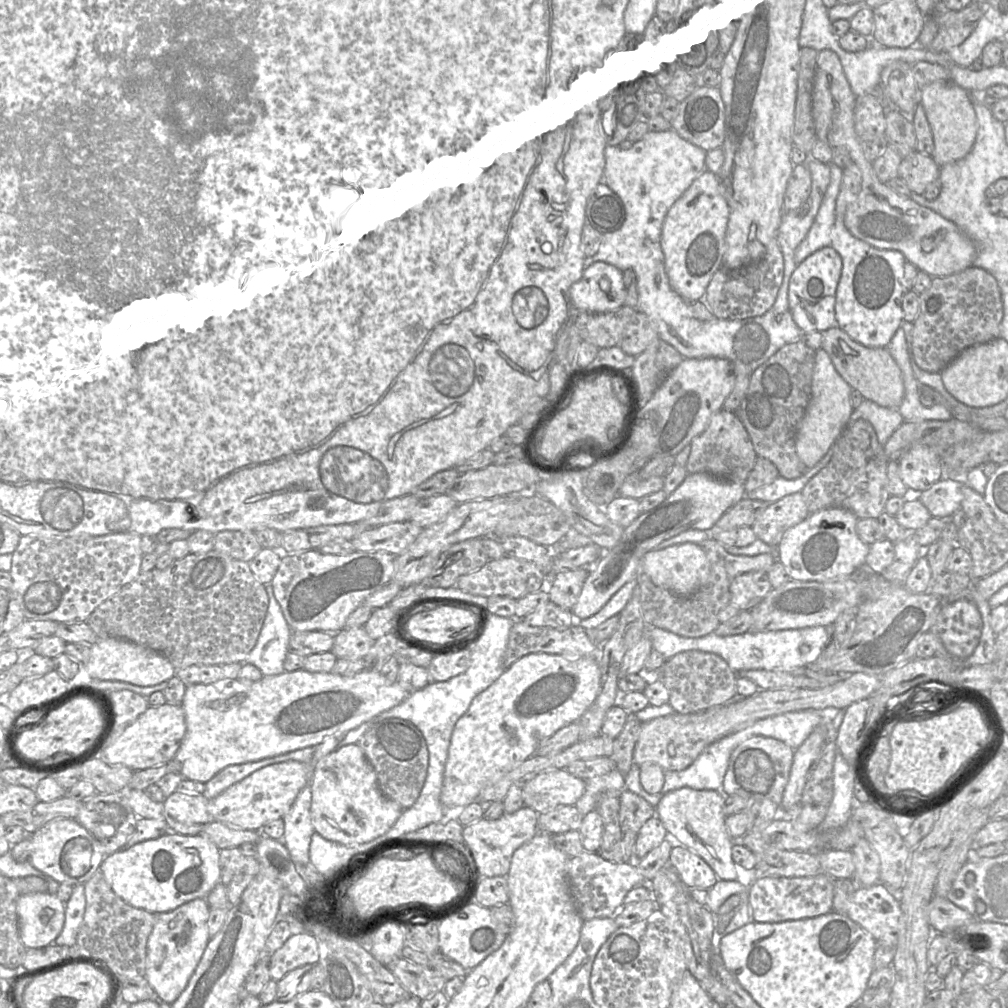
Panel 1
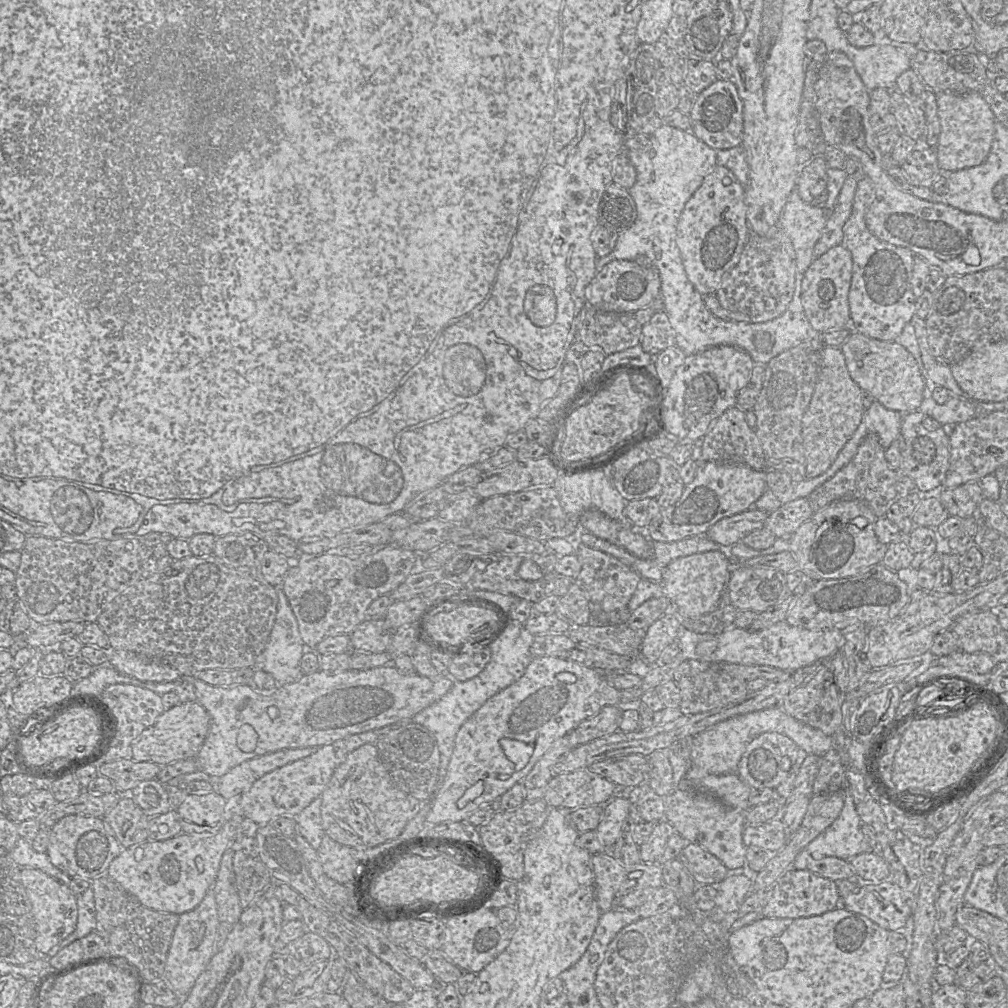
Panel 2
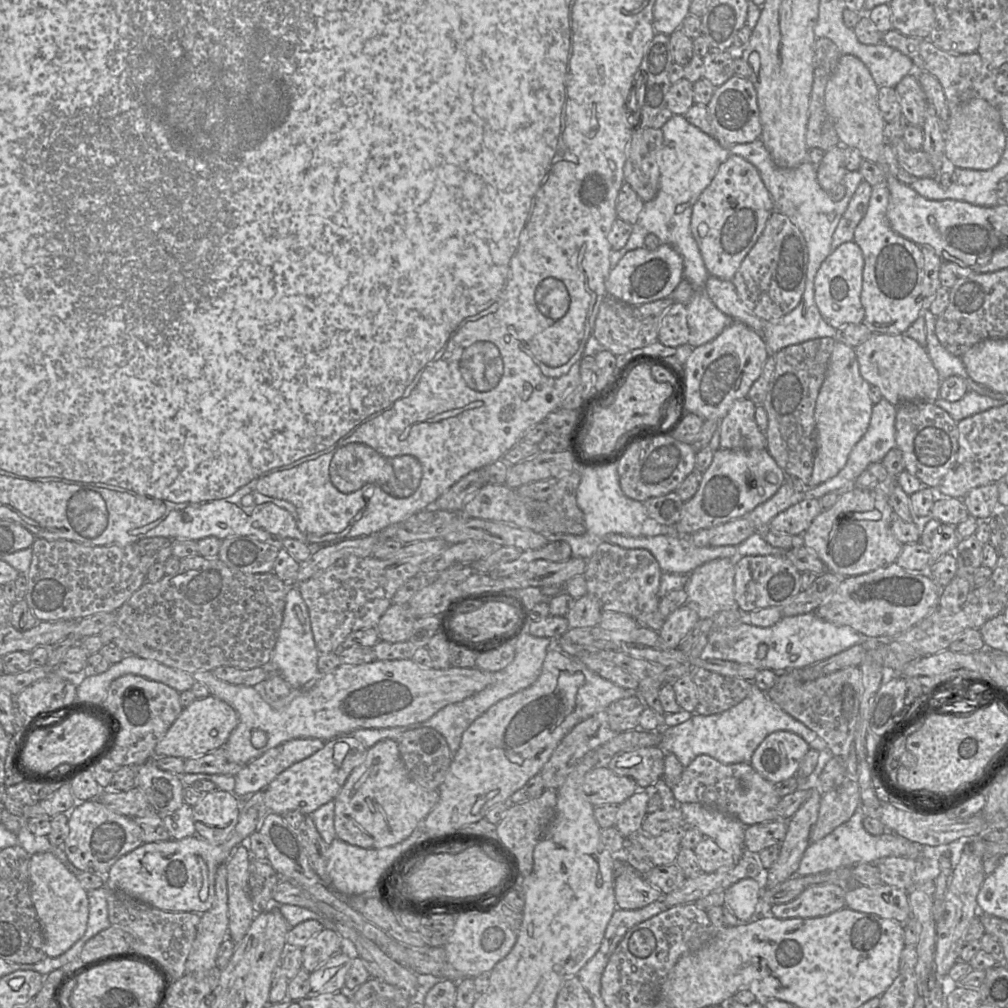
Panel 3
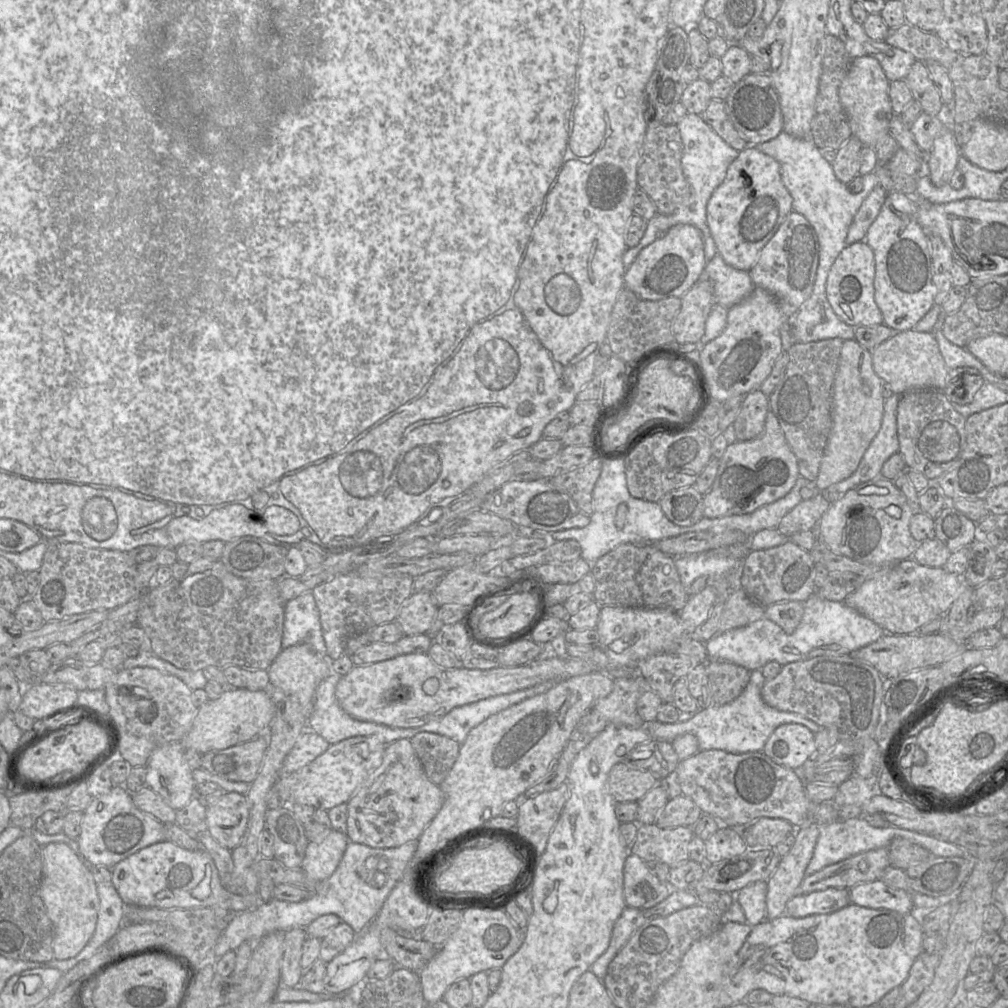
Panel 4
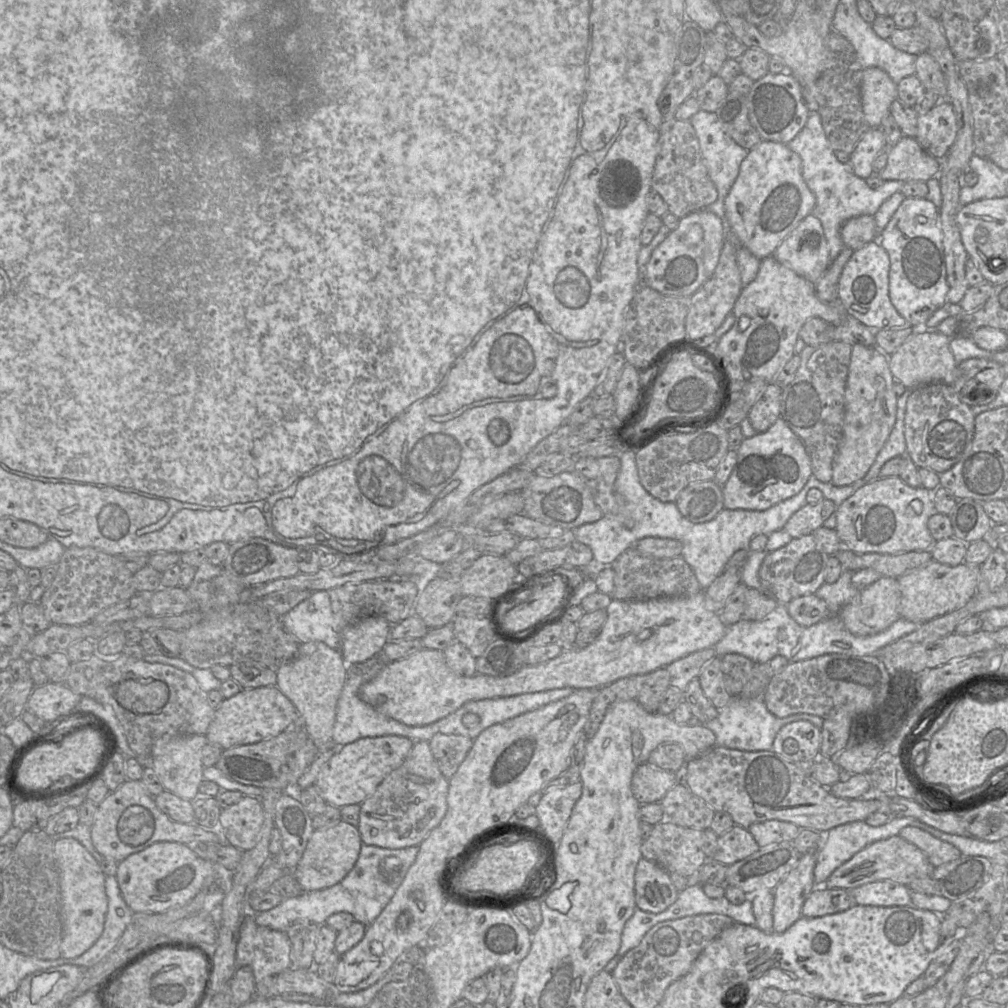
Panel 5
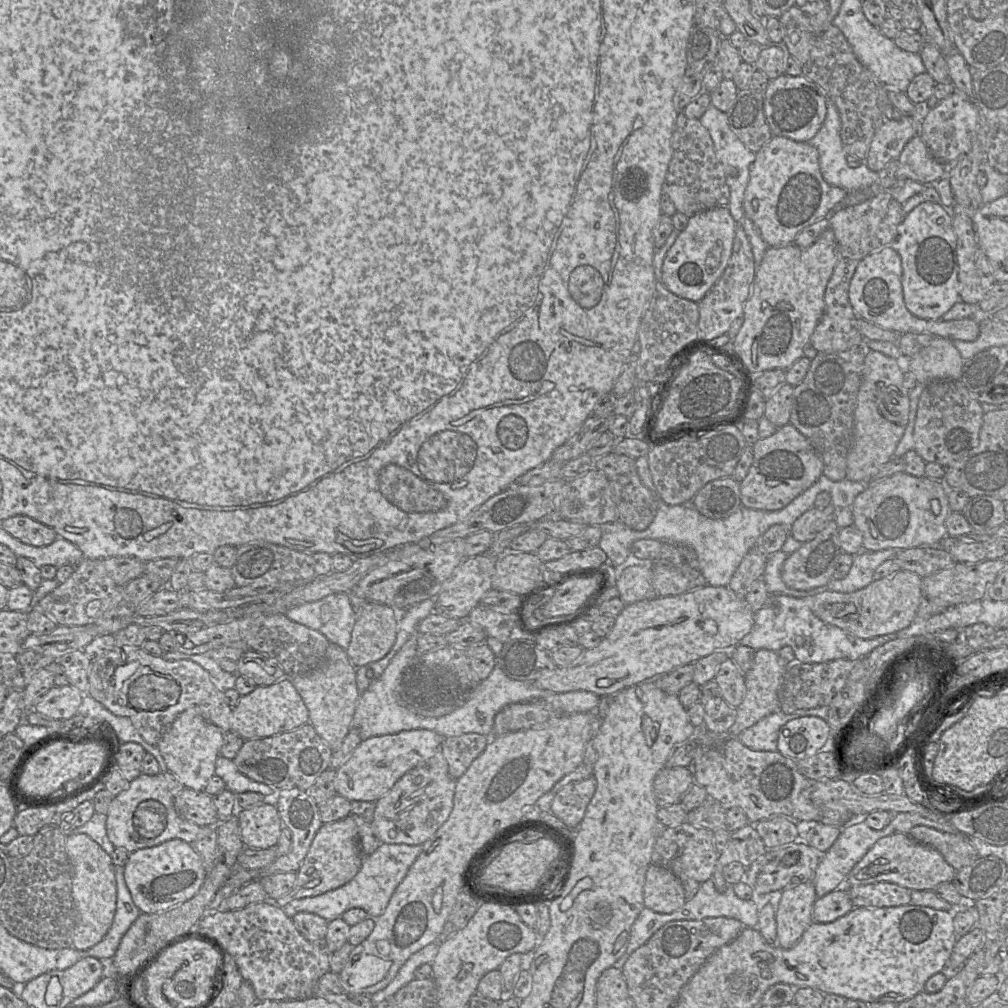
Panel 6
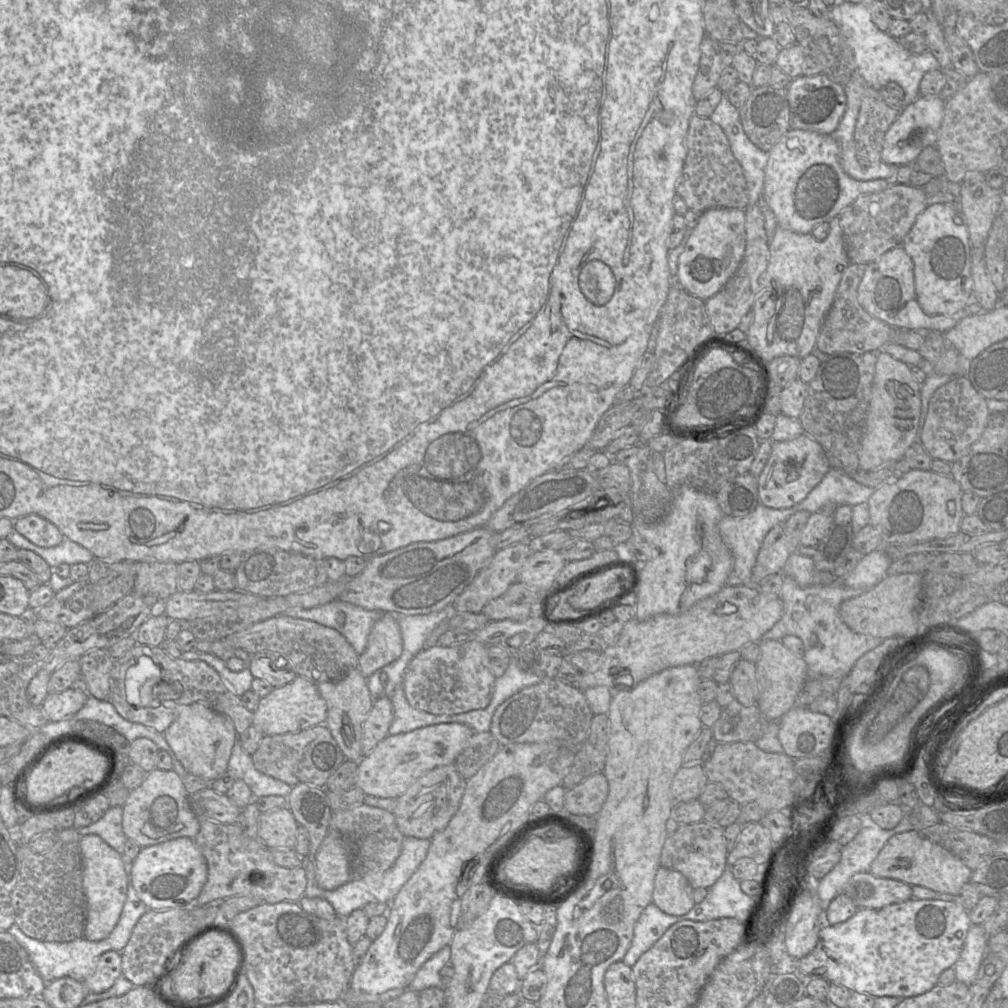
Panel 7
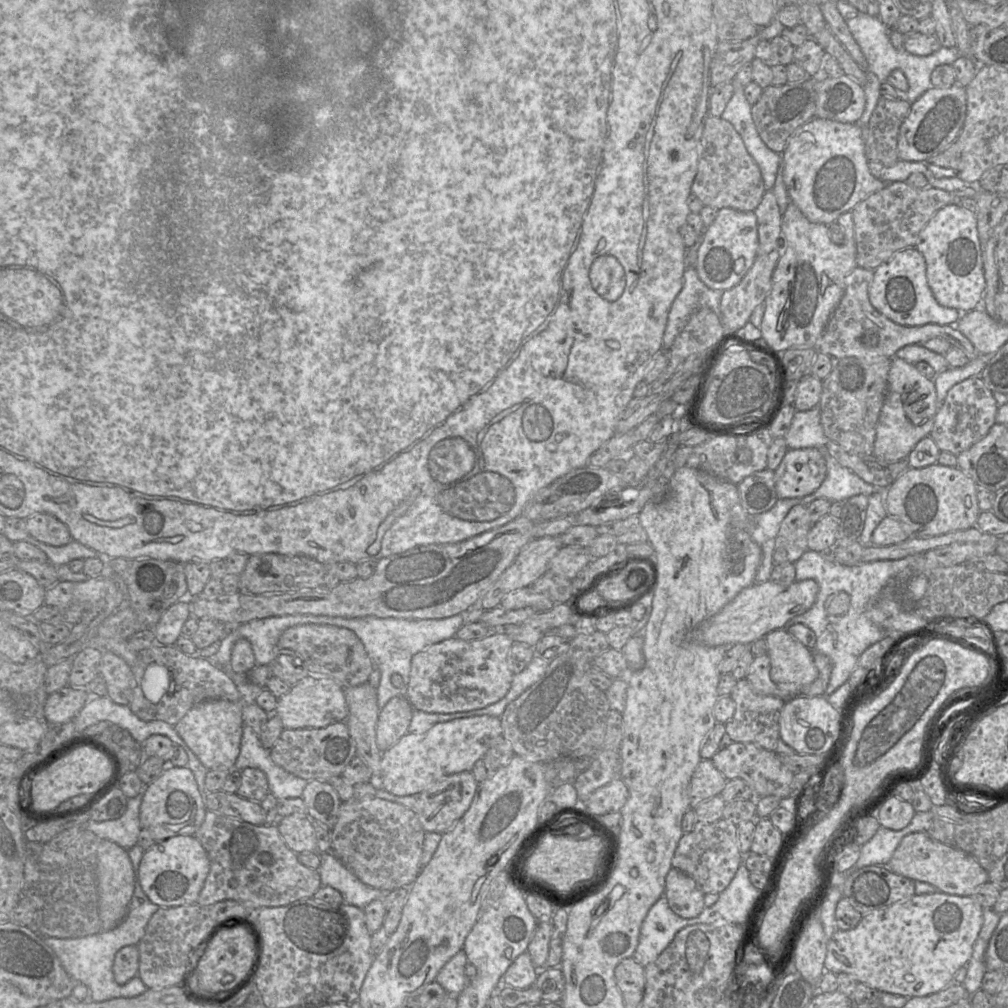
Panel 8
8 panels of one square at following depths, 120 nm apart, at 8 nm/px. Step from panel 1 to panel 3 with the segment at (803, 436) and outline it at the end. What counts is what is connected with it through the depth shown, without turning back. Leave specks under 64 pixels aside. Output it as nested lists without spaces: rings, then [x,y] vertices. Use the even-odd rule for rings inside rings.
[[[836,342],[829,359],[824,382],[814,410],[817,447],[811,477],[806,484],[813,488],[836,476],[847,463],[850,452],[866,433],[874,404],[869,392],[871,385],[860,374],[855,349]]]

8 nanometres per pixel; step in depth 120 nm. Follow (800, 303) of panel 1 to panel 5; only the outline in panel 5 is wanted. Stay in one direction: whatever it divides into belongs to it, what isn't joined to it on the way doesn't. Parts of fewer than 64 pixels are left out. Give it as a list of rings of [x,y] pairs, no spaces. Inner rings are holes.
[[[873,241],[853,251],[838,282],[838,298],[847,314],[878,332],[883,329],[911,327],[893,306],[889,296],[890,258],[887,251]]]

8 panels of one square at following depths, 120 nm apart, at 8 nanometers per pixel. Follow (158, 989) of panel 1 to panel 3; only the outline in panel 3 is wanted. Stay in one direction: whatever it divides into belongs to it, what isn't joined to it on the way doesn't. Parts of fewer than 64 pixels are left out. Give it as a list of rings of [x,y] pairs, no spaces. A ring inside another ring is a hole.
[[[222,863],[216,870],[215,900],[212,907],[201,914],[197,933],[185,963],[185,974],[206,973],[215,967],[220,944],[228,935],[227,868]]]

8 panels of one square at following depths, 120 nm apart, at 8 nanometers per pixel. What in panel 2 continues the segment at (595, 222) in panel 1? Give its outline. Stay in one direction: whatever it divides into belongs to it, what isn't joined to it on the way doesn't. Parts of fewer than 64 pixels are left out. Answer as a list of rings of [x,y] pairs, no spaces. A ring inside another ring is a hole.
[[[611,182],[599,205],[598,226],[623,231],[634,222],[636,214],[636,206],[628,189]]]

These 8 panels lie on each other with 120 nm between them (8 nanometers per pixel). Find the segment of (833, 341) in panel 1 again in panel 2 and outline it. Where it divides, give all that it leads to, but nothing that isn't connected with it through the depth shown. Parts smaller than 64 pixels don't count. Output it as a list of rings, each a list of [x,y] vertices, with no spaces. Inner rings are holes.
[[[852,331],[839,348],[844,355],[850,377],[863,391],[870,393],[889,410],[900,413],[918,410],[923,399],[925,377],[914,357],[902,345]]]

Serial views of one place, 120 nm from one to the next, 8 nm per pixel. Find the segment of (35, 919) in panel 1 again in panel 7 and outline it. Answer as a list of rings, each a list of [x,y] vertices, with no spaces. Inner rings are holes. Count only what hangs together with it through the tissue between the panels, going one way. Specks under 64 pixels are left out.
[[[95,834],[81,836],[83,889],[86,897],[86,921],[83,937],[90,941],[105,939],[114,929],[127,897],[127,874],[120,853]]]

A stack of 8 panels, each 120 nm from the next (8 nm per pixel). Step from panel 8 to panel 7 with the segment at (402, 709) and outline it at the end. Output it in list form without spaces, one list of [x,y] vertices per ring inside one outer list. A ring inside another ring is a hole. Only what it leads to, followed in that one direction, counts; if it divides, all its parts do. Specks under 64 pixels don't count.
[[[388,696],[374,701],[372,708],[363,723],[362,754],[368,755],[375,746],[388,735],[393,720],[393,706]]]

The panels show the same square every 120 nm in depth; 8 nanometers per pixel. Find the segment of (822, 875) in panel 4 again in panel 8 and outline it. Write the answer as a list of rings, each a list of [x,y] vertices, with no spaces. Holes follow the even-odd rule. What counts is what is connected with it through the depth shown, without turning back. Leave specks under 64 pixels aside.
[[[926,832],[905,836],[886,867],[912,881],[928,883],[948,895],[970,897],[974,890],[989,882],[988,872],[966,852],[932,839]]]

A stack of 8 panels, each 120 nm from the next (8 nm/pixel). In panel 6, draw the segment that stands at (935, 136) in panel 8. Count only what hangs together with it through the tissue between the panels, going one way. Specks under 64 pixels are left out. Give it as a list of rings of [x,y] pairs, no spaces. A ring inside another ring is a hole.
[[[925,102],[916,105],[916,114],[911,116],[902,116],[898,121],[885,121],[884,124],[876,131],[870,144],[869,153],[865,159],[865,163],[870,170],[880,172],[889,162],[892,160],[898,160],[904,146],[913,137],[919,135],[922,120],[931,109],[927,108]]]

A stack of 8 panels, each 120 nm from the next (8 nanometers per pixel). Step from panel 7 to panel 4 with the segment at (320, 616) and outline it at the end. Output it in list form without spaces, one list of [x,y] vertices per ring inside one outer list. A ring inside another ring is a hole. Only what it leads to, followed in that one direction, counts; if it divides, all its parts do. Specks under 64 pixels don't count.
[[[312,591],[285,603],[282,650],[300,643],[310,645],[318,654],[327,656],[320,613]]]

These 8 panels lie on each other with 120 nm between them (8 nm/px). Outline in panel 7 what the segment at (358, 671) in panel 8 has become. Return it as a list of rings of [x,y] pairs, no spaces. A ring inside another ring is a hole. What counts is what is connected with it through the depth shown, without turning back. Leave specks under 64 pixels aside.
[[[273,616],[219,641],[224,641],[233,648],[243,649],[249,654],[262,651],[278,653],[286,659],[288,667],[297,676],[303,676],[315,684],[337,681],[351,669],[358,668],[359,654],[347,639],[337,630],[311,620]]]

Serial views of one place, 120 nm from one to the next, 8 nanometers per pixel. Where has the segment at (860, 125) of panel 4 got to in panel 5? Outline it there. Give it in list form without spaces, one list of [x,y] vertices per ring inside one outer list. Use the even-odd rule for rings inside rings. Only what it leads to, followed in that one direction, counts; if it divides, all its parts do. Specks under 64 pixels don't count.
[[[879,67],[863,70],[861,100],[864,118],[870,128],[879,128],[897,99],[897,86]]]

